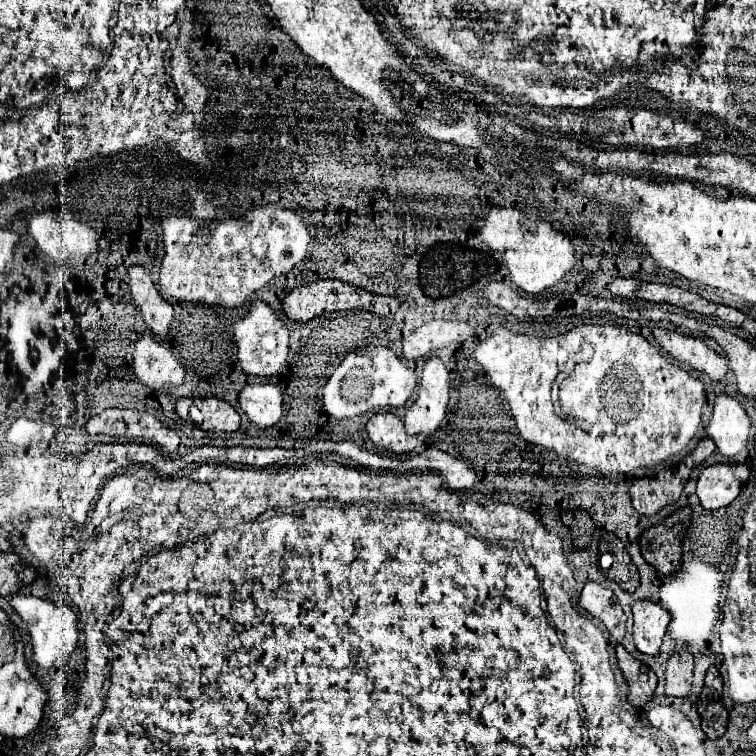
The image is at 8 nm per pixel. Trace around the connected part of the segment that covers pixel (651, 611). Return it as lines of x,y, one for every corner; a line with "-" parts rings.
636,601
634,613
634,645
646,655
658,655
670,613
652,601

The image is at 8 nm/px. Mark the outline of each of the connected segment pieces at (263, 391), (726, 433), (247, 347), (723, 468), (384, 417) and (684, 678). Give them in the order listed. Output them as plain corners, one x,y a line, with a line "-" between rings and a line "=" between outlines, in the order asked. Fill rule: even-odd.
244,385
238,393
238,403
256,427
274,427
282,418
283,395
278,385
=
718,395
706,435
716,443
716,449
724,457
734,457
748,445
750,417
734,397
=
254,301
246,309
246,313
236,319
234,323
234,341
238,347
238,363
242,369
250,375
258,377
270,377
278,375
278,371
284,369
286,365
286,355
288,355
288,329
282,323
282,319
276,315
276,311
264,303
264,301
=
710,465
698,477
696,495
704,509
730,505
750,477
748,465
=
392,413
372,415
366,423
366,433
376,447
394,453
414,451
414,447
420,447
424,443
424,435
406,435
404,423
=
686,647
674,651
666,667
666,695
686,697
692,687
692,671
694,671
692,653

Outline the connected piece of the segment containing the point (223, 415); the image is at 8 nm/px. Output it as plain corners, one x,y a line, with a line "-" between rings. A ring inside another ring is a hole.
212,397
212,399
190,399
190,401
180,399
176,403
176,413
182,415
182,411
186,409
188,403
194,403
202,411
202,415
204,415
204,411
208,411
204,415
202,425
200,425
204,431
226,431
228,433
228,431
236,431
240,427
240,417
238,417
236,409
222,399
216,399
216,397
-
232,423
234,425
238,423
238,427
232,427

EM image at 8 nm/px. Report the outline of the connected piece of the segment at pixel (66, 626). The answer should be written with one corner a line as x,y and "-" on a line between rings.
12,595
8,597
8,605
10,605
10,611
14,611
22,619
26,633
30,635
32,663
38,669
46,669
62,655
69,653
70,657
74,652
78,645
78,621
70,606
62,603
61,607
58,607
46,599
38,599
32,595

